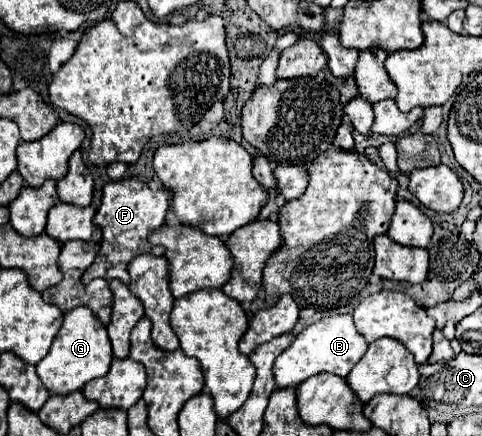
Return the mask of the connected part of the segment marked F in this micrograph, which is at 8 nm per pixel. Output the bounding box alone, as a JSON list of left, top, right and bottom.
[83,178,171,284]

